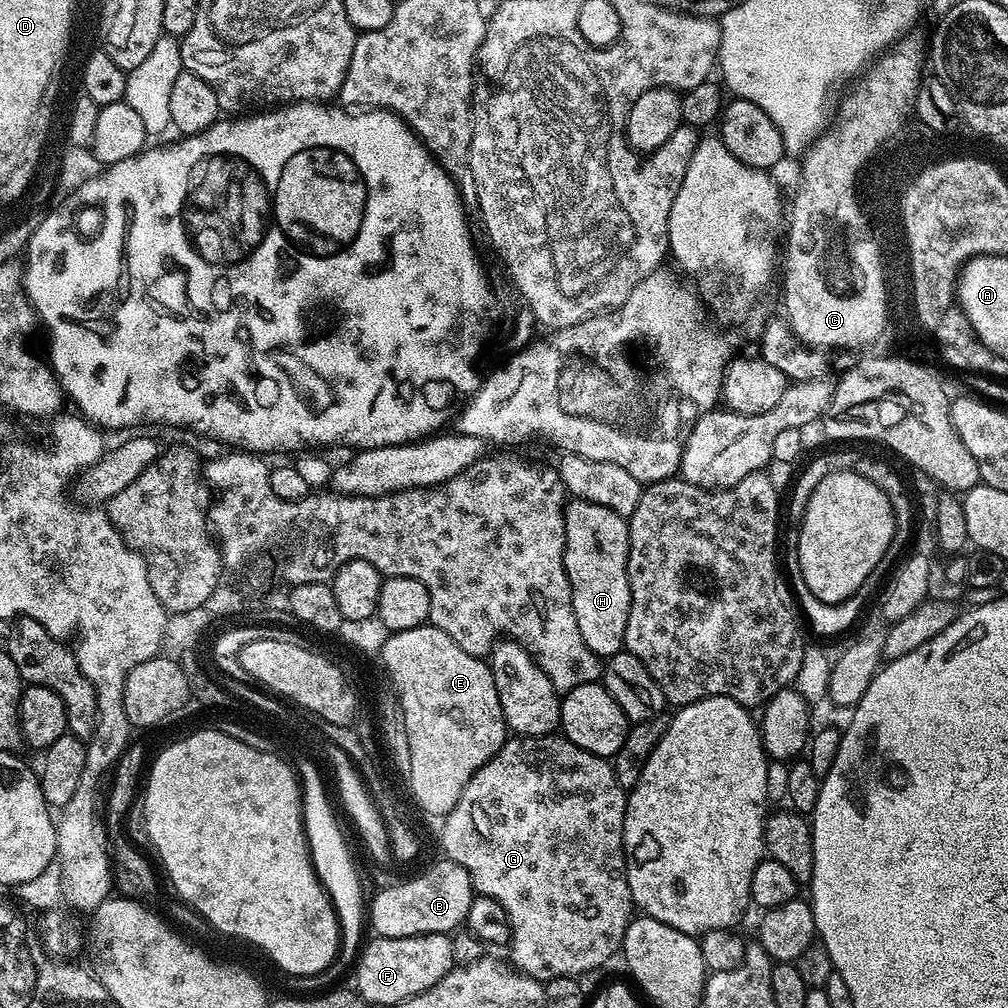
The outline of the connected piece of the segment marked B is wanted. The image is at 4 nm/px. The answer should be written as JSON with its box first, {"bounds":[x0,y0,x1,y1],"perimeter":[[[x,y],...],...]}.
{"bounds":[370,859,474,938],"perimeter":[[[441,859],[442,882],[432,882],[432,886],[418,886],[416,896],[388,896],[382,898],[373,895],[370,900],[370,924],[373,933],[386,938],[406,938],[435,932],[455,933],[468,919],[470,902],[474,898],[474,889],[470,874],[461,864]]]}

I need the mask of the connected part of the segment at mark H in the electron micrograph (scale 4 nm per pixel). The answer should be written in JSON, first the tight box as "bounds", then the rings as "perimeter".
{"bounds":[564,499,630,658],"perimeter":[[[569,499],[564,506],[564,573],[572,591],[572,613],[578,622],[582,642],[596,656],[607,658],[624,648],[624,631],[630,610],[628,581],[628,522],[606,506]]]}

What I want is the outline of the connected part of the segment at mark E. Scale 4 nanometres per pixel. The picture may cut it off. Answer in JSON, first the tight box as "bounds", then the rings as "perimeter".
{"bounds":[379,622,506,818],"perimeter":[[[425,622],[419,628],[393,632],[385,637],[379,647],[387,660],[396,689],[399,689],[407,721],[407,737],[411,741],[412,769],[406,788],[412,791],[422,811],[440,818],[455,807],[476,770],[491,759],[505,742],[506,725],[495,690],[494,674],[487,659],[466,654],[466,650],[462,650],[450,634],[433,628],[431,623]]]}

